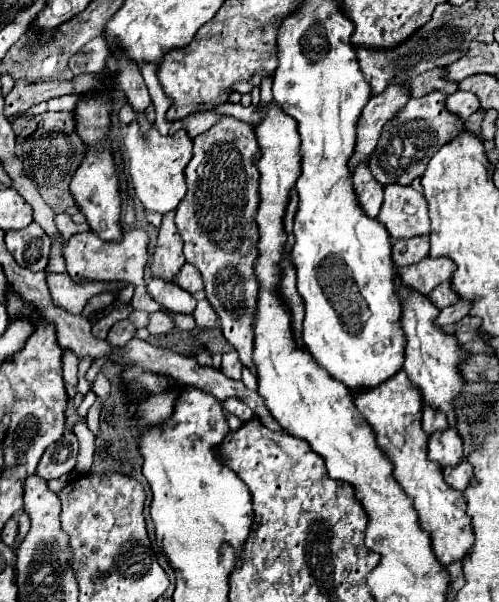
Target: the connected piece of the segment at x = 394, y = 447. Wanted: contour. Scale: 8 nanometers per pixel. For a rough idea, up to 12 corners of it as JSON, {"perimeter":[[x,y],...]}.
{"perimeter":[[405,371],[355,389],[393,477],[441,565],[473,527],[461,491],[427,459],[423,401]]}

